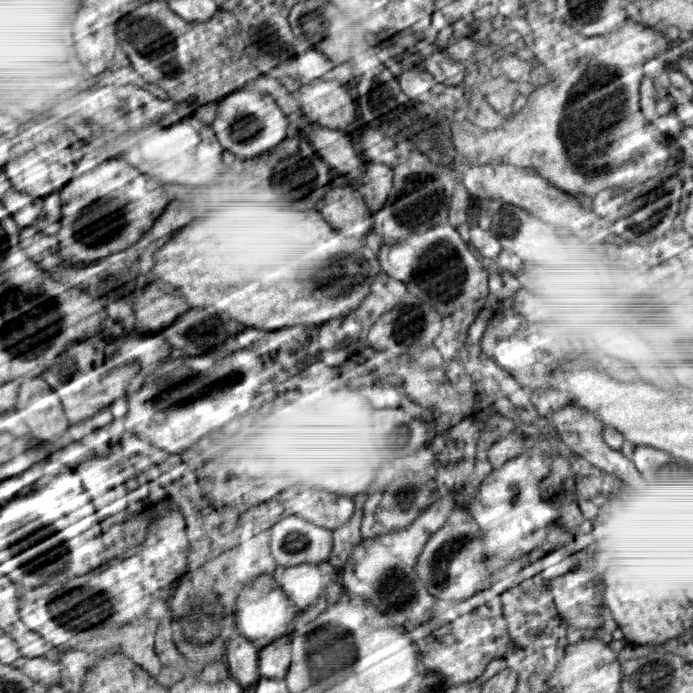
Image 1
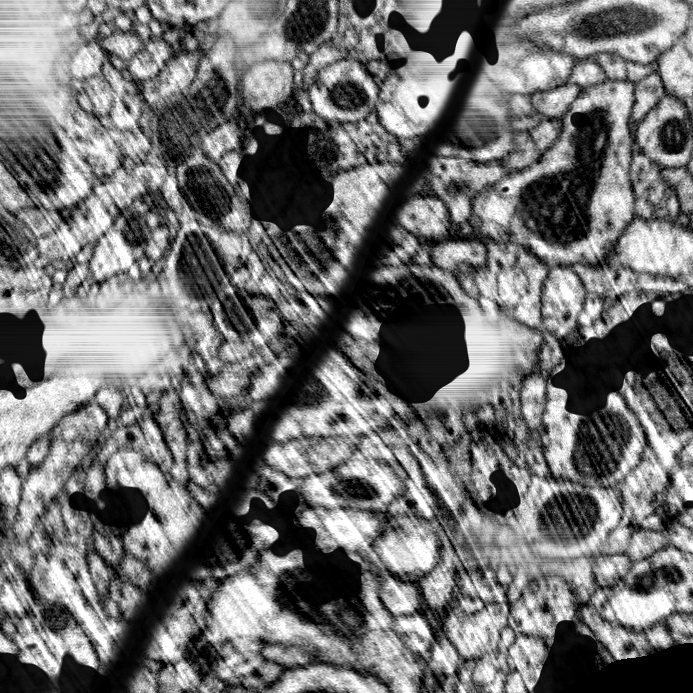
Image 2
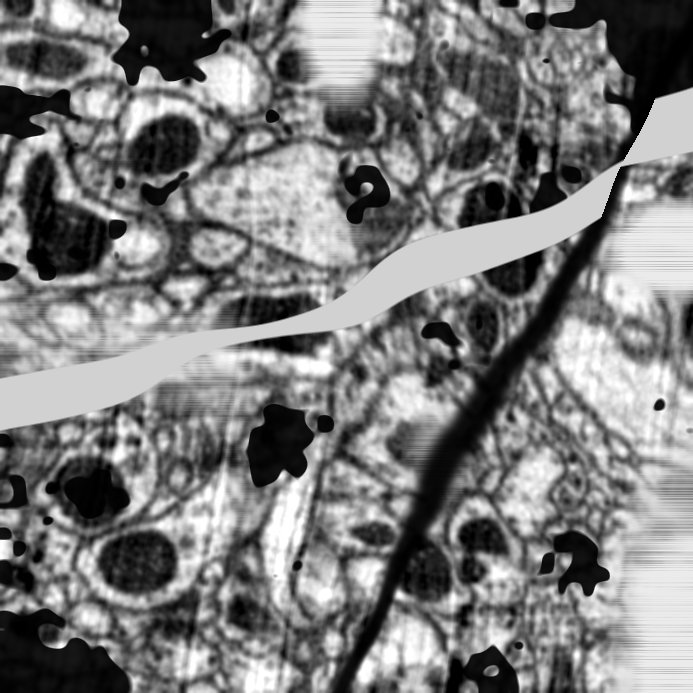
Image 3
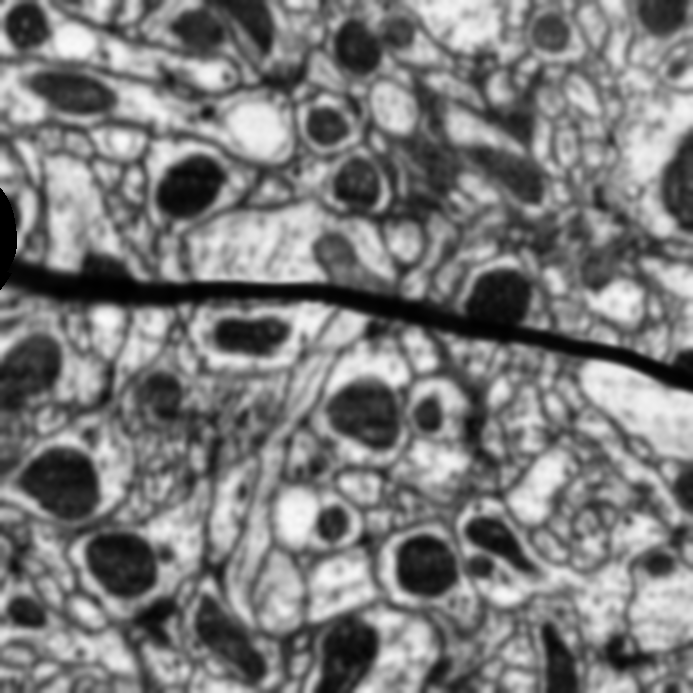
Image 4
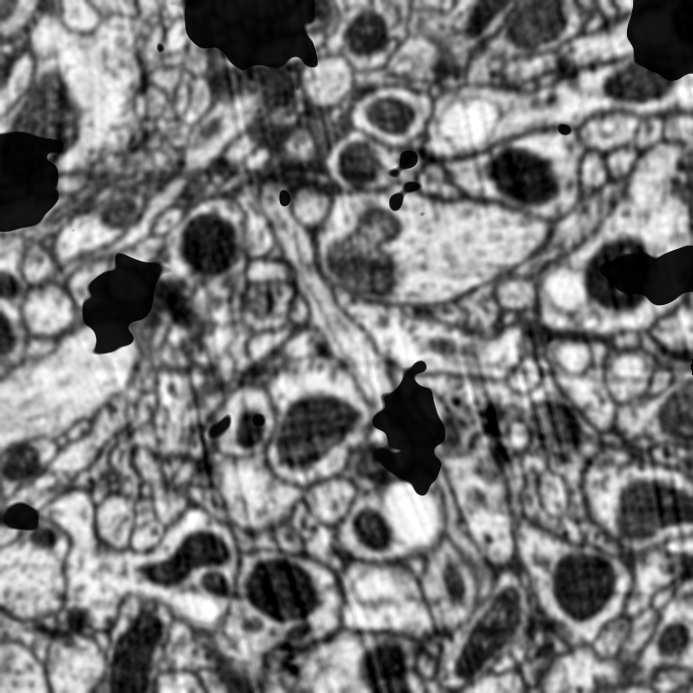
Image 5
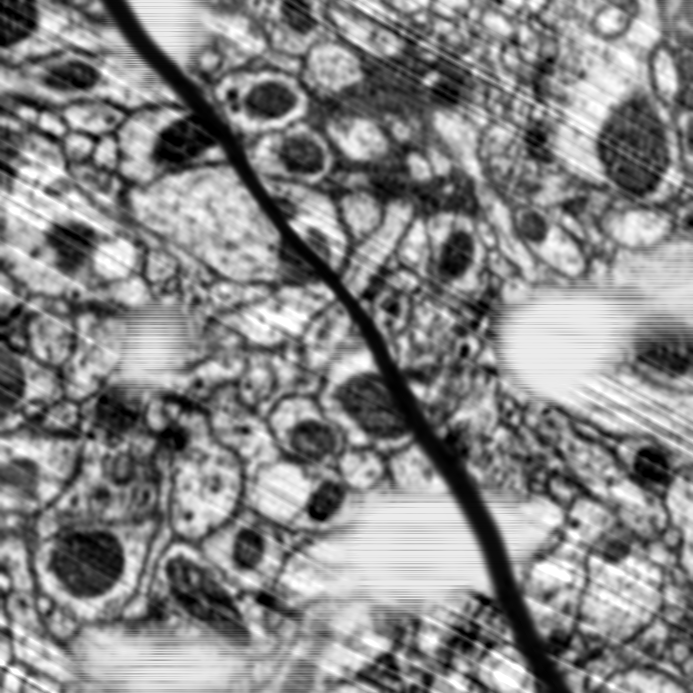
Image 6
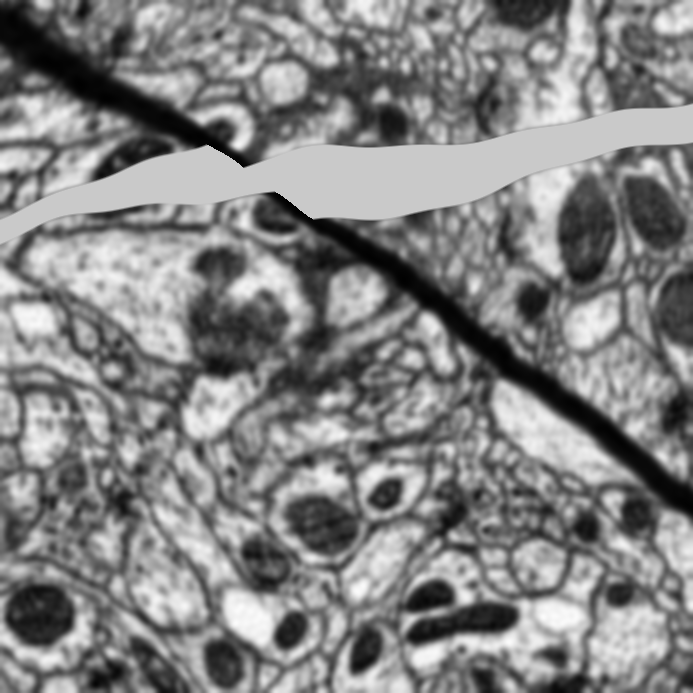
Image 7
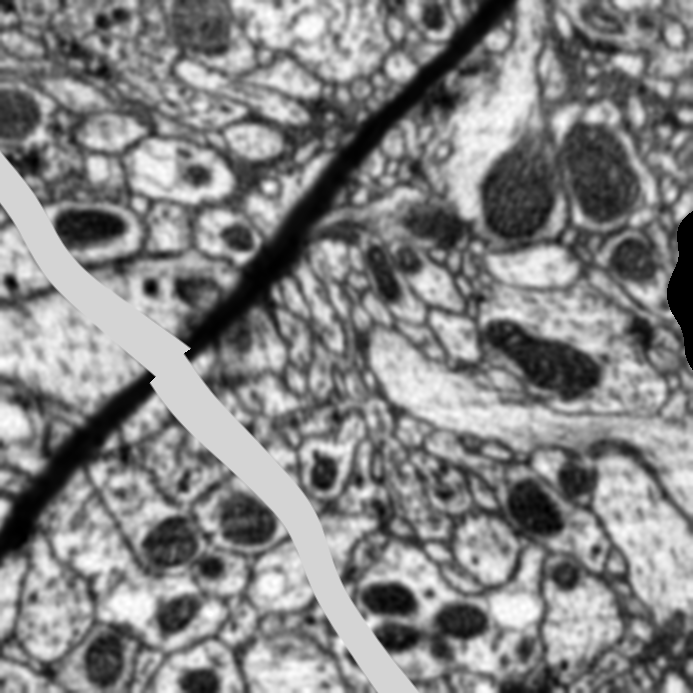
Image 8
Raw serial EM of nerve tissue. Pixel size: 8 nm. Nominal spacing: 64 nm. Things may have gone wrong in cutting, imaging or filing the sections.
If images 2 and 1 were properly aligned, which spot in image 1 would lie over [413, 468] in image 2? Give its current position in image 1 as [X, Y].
[246, 527]

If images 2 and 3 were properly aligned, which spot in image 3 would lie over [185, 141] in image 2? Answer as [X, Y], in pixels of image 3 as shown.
[488, 96]

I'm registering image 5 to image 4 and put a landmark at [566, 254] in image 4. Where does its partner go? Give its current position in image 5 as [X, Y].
[160, 195]

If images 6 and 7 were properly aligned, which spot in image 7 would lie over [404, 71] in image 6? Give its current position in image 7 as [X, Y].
[352, 90]

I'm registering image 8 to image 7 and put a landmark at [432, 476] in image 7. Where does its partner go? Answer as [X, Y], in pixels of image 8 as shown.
[357, 459]

